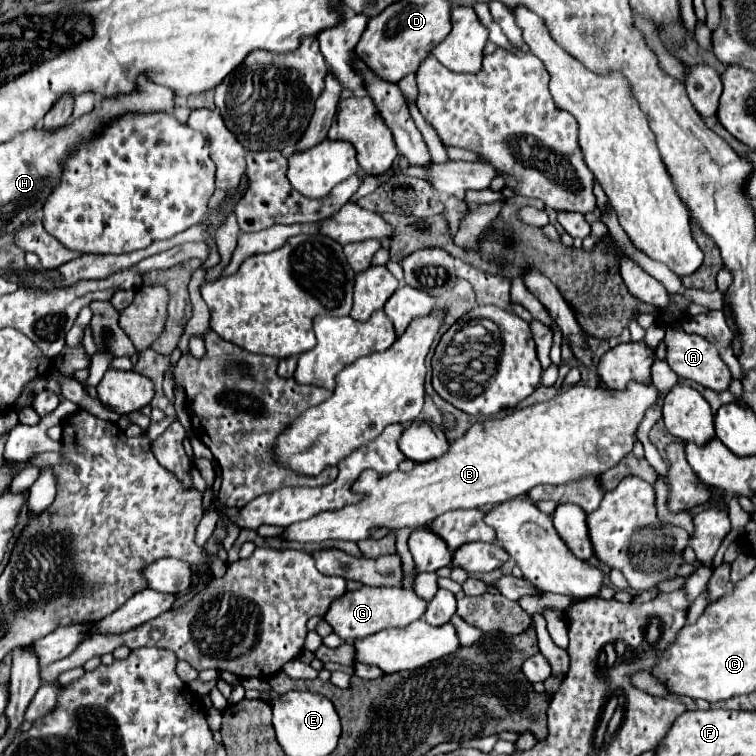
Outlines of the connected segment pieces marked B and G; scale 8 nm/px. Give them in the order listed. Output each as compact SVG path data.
M630 382L628 390L604 390L604 388L588 388L588 386L572 386L552 400L528 406L524 410L516 410L504 418L492 418L484 422L476 422L462 438L454 440L446 454L440 458L414 464L410 472L394 470L394 474L386 474L384 478L366 470L354 490L364 494L364 498L356 504L344 506L342 510L322 512L306 522L296 522L288 526L282 534L284 540L296 540L302 544L314 544L324 540L366 540L374 530L400 530L400 528L420 528L438 518L448 510L458 508L480 508L486 510L494 504L512 500L520 494L526 494L530 488L538 484L566 484L588 474L604 474L612 466L616 466L634 444L636 430L644 418L644 412L654 406L658 398L656 386L644 386L638 382Z
M362 586L360 590L346 592L344 598L336 598L330 604L324 620L344 642L350 644L354 642L354 638L364 638L366 634L374 634L384 628L404 628L410 622L418 620L426 612L426 606L428 604L414 590Z

